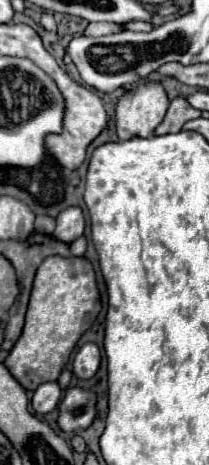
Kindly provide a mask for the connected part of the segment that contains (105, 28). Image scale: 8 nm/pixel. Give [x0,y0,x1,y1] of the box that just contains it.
[84,23,120,37]

